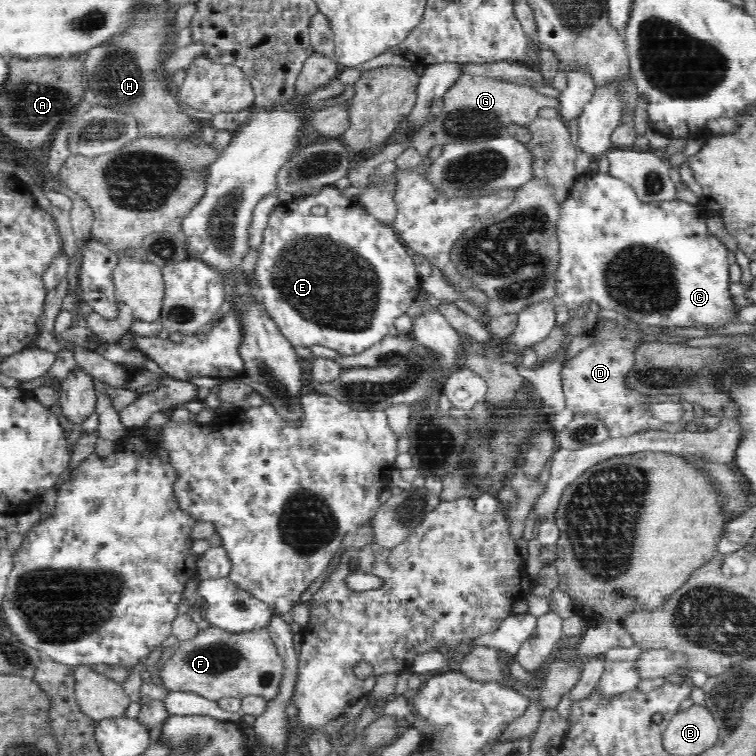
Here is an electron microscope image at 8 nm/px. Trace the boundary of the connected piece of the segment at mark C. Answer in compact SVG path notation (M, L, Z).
M594 170L587 172L578 178L574 187L569 193L568 199L560 205L559 224L556 226L556 235L559 238L560 264L558 273L555 274L556 296L558 300L569 308L575 310L582 304L595 305L597 308L614 310L625 320L632 321L634 324L644 324L648 326L664 327L683 327L696 329L718 330L725 324L735 324L735 316L739 311L734 307L734 298L730 293L730 273L728 262L728 249L722 244L718 237L708 231L706 218L700 216L697 206L691 206L682 200L656 201L645 203L640 201L635 191L628 183L612 177L608 173L599 173Z

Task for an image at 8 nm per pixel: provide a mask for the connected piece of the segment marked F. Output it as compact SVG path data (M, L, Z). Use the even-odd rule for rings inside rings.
M210 625L207 629L198 630L194 638L180 641L176 652L161 668L159 676L162 680L161 687L164 686L166 692L169 693L175 691L192 692L216 702L229 697L242 700L253 695L264 698L268 702L278 696L284 672L285 664L271 639L268 627L232 632Z

